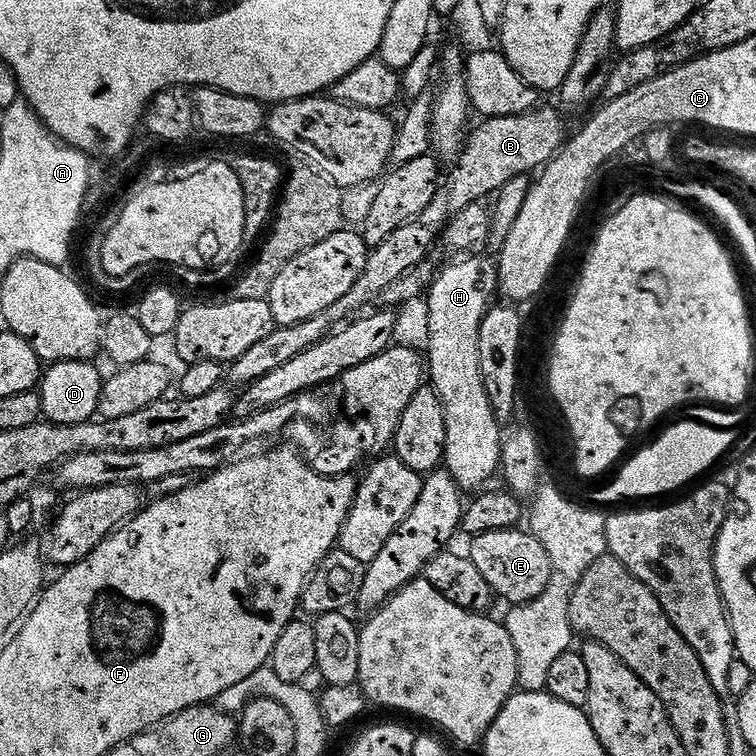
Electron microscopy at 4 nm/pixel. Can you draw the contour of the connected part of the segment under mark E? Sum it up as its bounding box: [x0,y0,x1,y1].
[470,527,552,605]

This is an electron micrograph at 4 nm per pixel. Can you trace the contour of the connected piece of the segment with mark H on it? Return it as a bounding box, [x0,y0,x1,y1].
[426,256,504,490]

